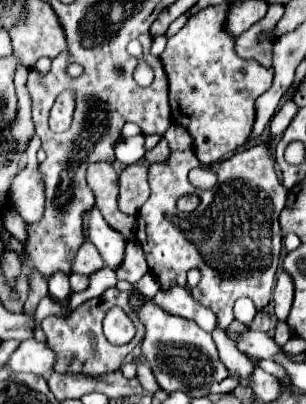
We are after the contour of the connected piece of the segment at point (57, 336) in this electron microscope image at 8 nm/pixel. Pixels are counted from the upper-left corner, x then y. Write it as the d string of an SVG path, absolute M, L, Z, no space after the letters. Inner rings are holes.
M115 287L107 289L99 299L89 299L85 303L81 303L67 319L59 319L59 317L47 317L41 321L41 329L43 333L47 335L47 345L57 351L57 363L55 363L55 371L61 371L61 373L67 373L67 371L75 371L75 373L85 373L85 375L101 375L101 373L109 373L109 371L115 371L121 367L123 359L127 357L127 353L131 353L143 339L143 325L139 323L139 318L135 311L131 309L129 305L129 295L134 293L133 288L121 293L117 291ZM111 307L121 307L125 313L128 313L132 321L134 322L135 337L123 345L123 347L117 347L117 345L111 345L107 341L107 337L103 335L103 317L105 313L111 309Z

